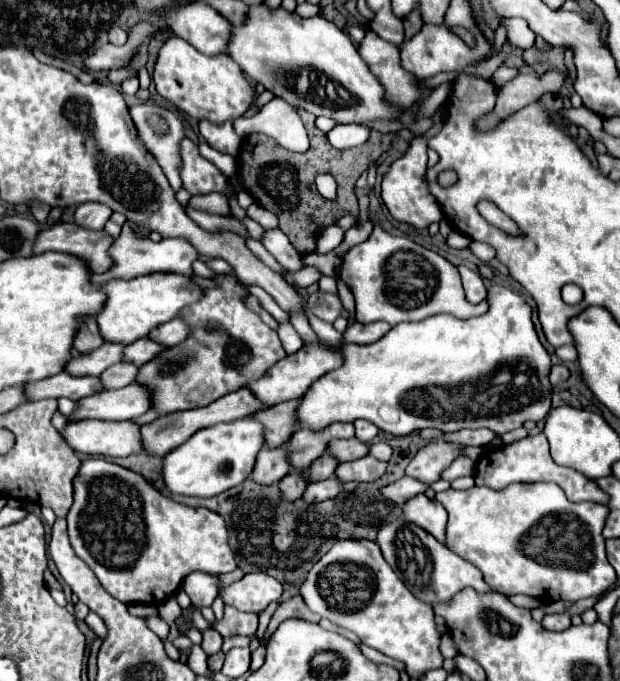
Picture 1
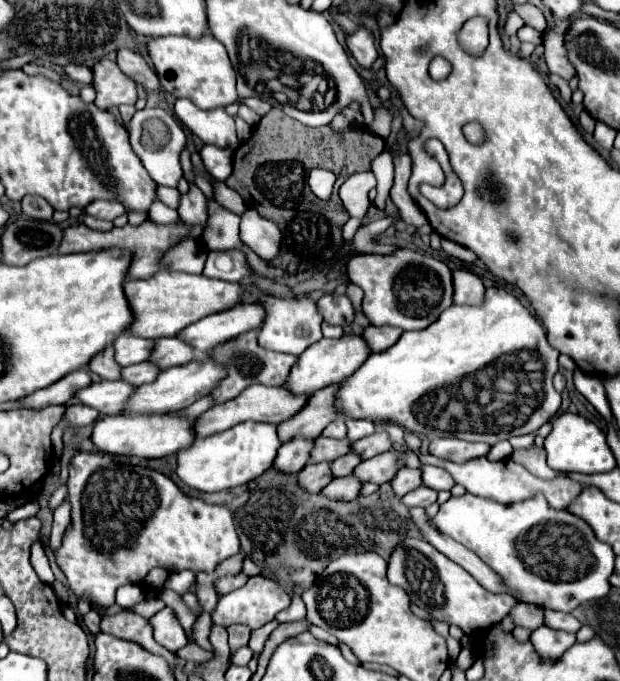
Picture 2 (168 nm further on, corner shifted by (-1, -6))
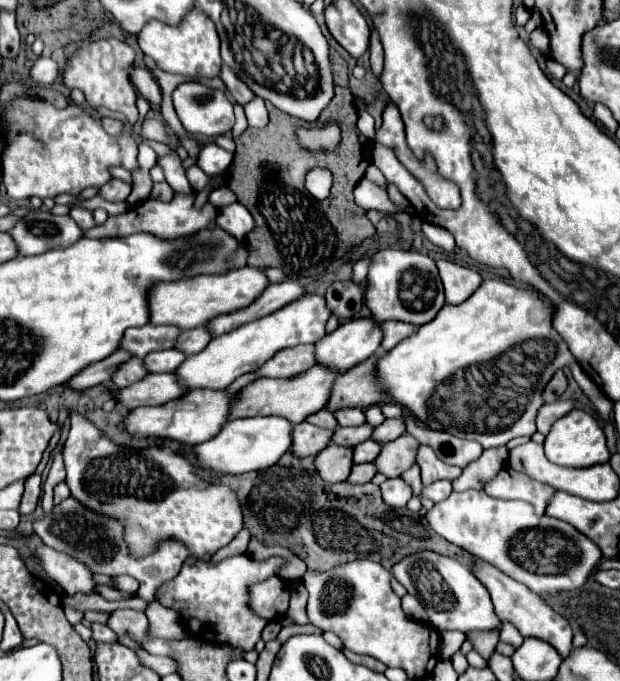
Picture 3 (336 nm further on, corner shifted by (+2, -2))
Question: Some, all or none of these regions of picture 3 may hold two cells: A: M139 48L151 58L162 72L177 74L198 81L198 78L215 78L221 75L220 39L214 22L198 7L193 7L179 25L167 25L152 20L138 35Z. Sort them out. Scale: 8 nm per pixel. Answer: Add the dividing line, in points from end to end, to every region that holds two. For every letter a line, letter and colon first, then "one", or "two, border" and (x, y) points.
A: one

